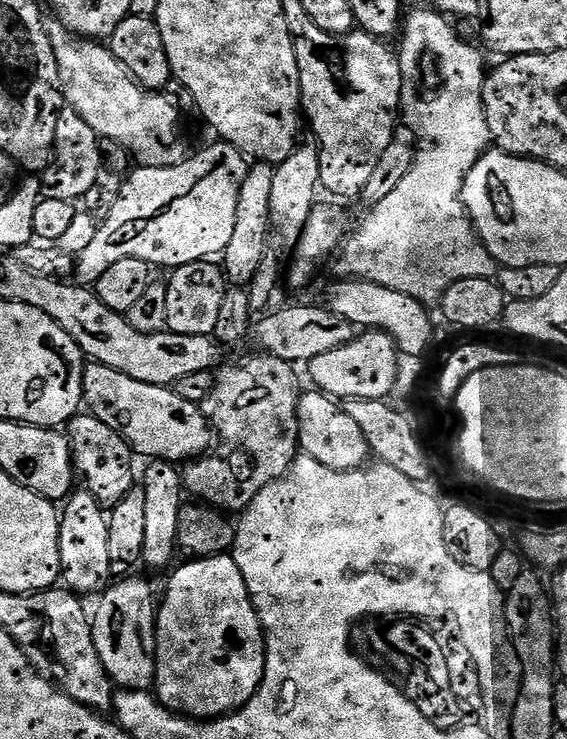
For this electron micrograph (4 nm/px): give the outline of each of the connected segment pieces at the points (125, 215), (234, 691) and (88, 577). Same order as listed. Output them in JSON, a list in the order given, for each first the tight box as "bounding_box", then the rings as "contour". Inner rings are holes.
[{"bounding_box":[74,142,250,286],"contour":[[[215,142],[209,148],[204,148],[200,153],[189,155],[187,160],[181,164],[176,164],[172,168],[145,168],[137,167],[136,173],[132,177],[124,180],[122,186],[122,194],[118,194],[118,202],[114,202],[114,210],[110,210],[110,214],[105,216],[102,223],[97,227],[94,239],[90,241],[90,246],[86,246],[86,250],[82,250],[80,256],[74,260],[74,276],[81,285],[94,286],[102,278],[102,274],[106,274],[106,270],[110,270],[110,266],[114,266],[114,262],[122,262],[126,258],[134,258],[146,262],[150,266],[161,264],[167,270],[175,270],[186,266],[190,262],[198,262],[209,258],[219,257],[226,250],[226,246],[230,246],[230,237],[234,234],[234,214],[238,210],[238,190],[242,190],[242,182],[246,178],[250,167],[249,161],[243,152],[238,151],[233,144],[223,142]]]},{"bounding_box":[154,554,265,722],"contour":[[[221,554],[184,562],[169,578],[164,601],[159,601],[156,613],[154,695],[157,701],[185,718],[201,722],[219,720],[229,712],[239,712],[254,698],[265,666],[264,631],[236,561],[231,555]]]},{"bounding_box":[58,488,112,593],"contour":[[[86,488],[73,491],[65,501],[60,517],[58,554],[63,583],[75,593],[101,593],[112,580],[109,555],[109,526],[103,505]]]}]

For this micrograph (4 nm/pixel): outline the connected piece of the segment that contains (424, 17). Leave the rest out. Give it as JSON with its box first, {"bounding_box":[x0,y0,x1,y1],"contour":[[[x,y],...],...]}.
{"bounding_box":[340,6,498,306],"contour":[[[431,6],[416,8],[407,13],[403,21],[402,35],[399,37],[398,55],[400,69],[405,77],[412,78],[420,72],[420,63],[427,56],[433,56],[440,67],[440,89],[425,100],[416,100],[407,105],[406,124],[416,135],[415,156],[409,173],[402,182],[382,202],[370,208],[369,216],[365,218],[360,229],[347,237],[340,256],[340,276],[353,280],[368,280],[390,290],[398,290],[407,296],[413,296],[425,306],[432,306],[444,295],[445,290],[454,282],[466,278],[491,277],[497,271],[498,265],[490,253],[484,248],[484,243],[476,235],[468,212],[464,208],[464,199],[460,196],[464,189],[464,180],[470,170],[477,164],[480,157],[490,148],[486,110],[484,109],[484,68],[485,53],[479,47],[467,44],[458,33],[452,29],[453,21],[447,15],[441,14]]]}

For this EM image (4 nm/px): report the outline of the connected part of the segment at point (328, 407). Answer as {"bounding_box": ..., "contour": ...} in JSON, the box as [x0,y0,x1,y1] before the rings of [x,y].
{"bounding_box":[296,391,369,472],"contour":[[[301,391],[296,422],[299,451],[314,458],[314,462],[322,462],[322,466],[330,466],[330,470],[339,472],[352,472],[369,463],[368,443],[362,430],[354,423],[354,418],[350,418],[347,407],[341,406],[325,392]]]}

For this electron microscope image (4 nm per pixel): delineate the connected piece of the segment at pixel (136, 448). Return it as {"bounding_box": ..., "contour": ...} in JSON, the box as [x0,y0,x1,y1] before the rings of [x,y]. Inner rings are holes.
{"bounding_box":[84,363,210,462],"contour":[[[89,363],[84,369],[84,404],[91,415],[96,416],[110,430],[114,430],[126,443],[132,446],[133,453],[149,458],[159,458],[169,462],[192,462],[209,451],[210,425],[199,403],[187,401],[171,387],[163,384],[138,382],[104,364]]]}

